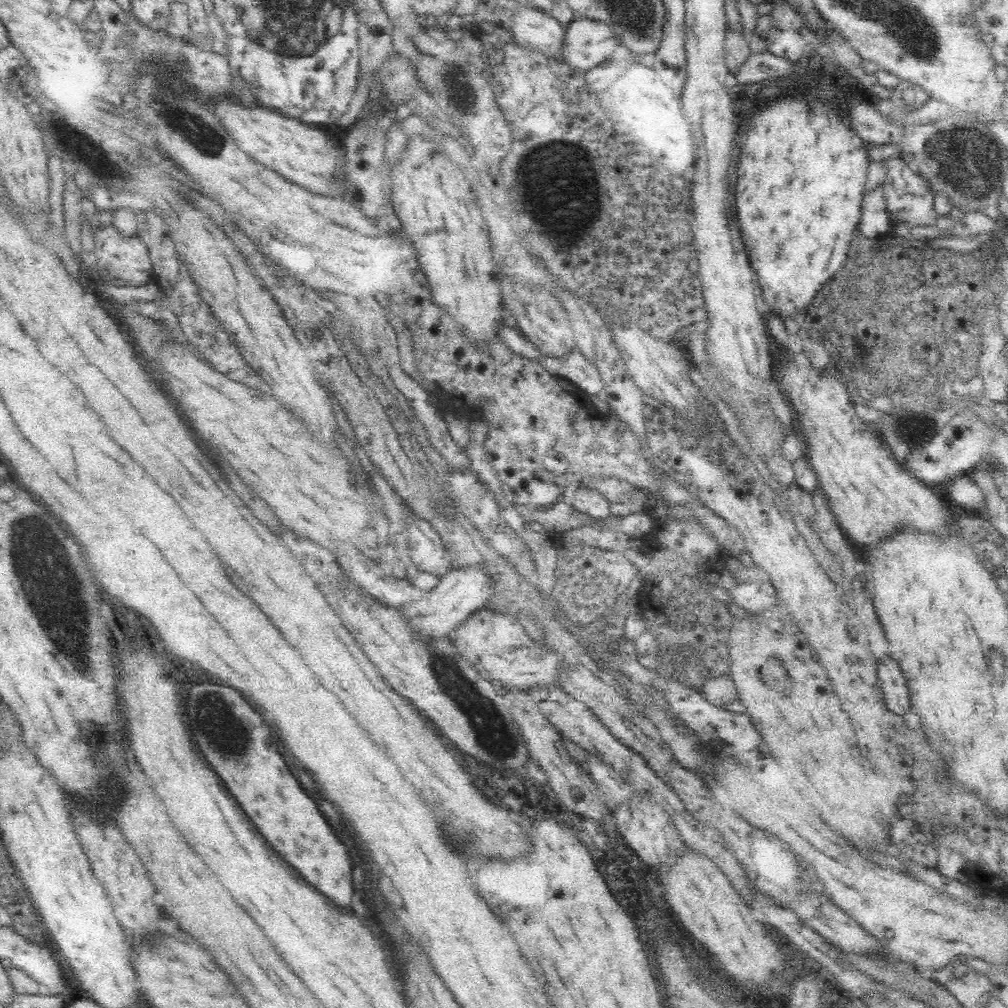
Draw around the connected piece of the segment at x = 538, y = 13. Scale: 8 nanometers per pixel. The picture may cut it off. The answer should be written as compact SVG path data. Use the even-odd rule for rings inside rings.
M545 9L532 10L515 20L515 34L528 39L547 57L565 65L566 31Z

